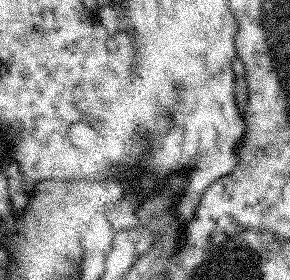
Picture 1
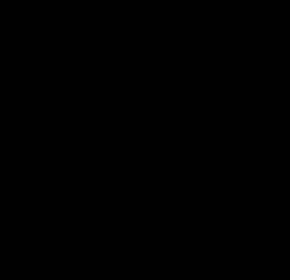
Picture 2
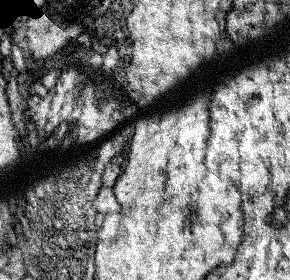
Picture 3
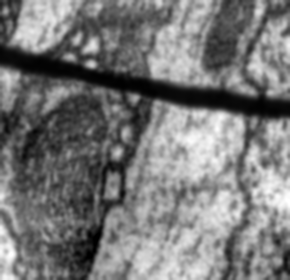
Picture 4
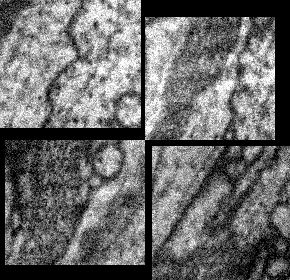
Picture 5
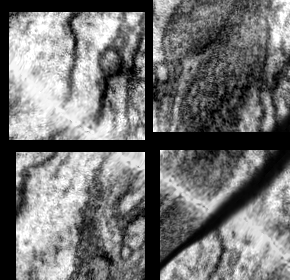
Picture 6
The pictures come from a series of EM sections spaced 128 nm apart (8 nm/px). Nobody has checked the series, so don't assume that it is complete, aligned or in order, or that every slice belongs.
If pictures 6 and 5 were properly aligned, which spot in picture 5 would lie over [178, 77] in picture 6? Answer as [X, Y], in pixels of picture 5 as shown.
[153, 70]

